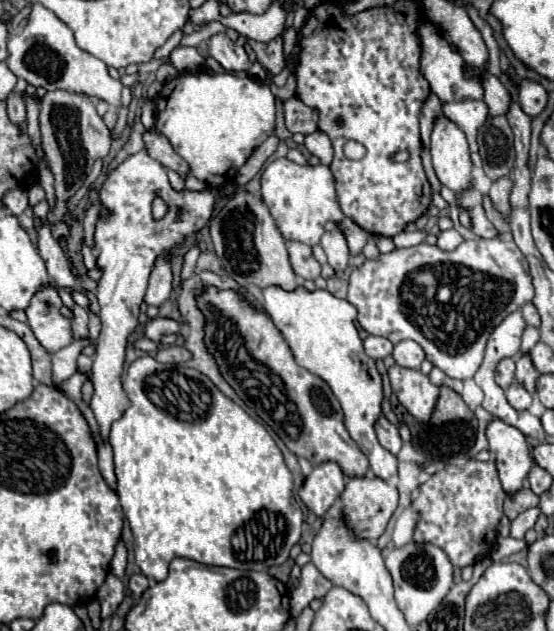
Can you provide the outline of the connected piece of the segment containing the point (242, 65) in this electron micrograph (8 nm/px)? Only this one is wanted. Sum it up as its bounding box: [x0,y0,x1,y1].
[209,32,251,72]

